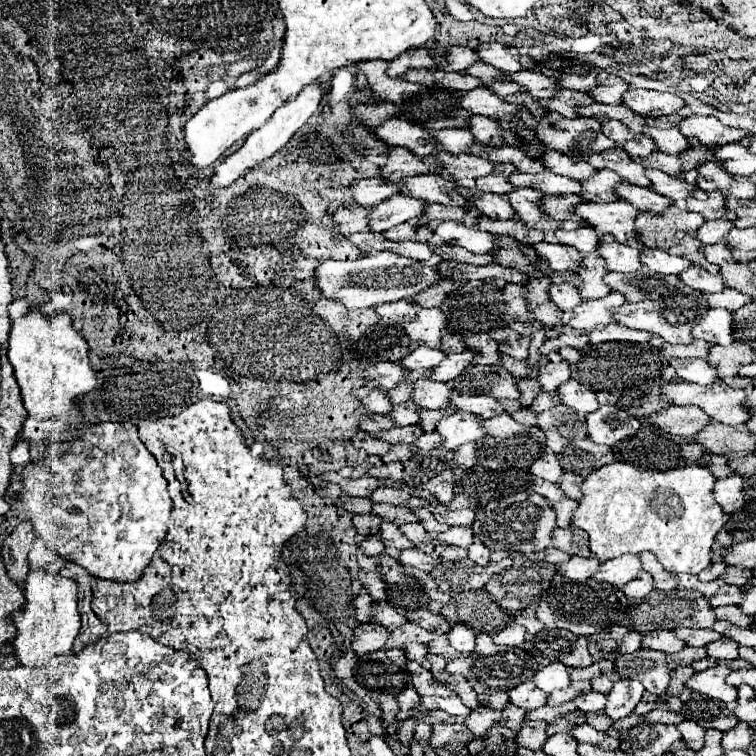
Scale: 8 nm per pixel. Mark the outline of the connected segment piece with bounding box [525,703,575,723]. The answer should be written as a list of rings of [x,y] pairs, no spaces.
[[[567,703],[567,705],[563,705],[563,707],[549,707],[549,705],[545,705],[545,707],[541,707],[541,709],[527,711],[525,719],[529,719],[529,721],[555,723],[557,719],[561,719],[565,713],[569,713],[569,711],[573,711],[573,709],[575,709],[575,705],[573,705],[573,703]]]

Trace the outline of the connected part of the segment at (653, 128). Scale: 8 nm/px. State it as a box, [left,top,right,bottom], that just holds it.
[643,117,689,155]

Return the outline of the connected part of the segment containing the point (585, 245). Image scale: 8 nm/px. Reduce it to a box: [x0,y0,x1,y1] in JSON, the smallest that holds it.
[555,227,597,253]

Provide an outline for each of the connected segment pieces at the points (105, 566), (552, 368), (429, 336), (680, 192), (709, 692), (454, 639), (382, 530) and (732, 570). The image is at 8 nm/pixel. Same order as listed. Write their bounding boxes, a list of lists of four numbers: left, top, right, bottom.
[[23,423,173,583],[537,361,569,391],[405,307,445,347],[645,167,707,201],[685,665,737,703],[447,623,475,653],[377,521,413,549],[721,567,751,585]]

